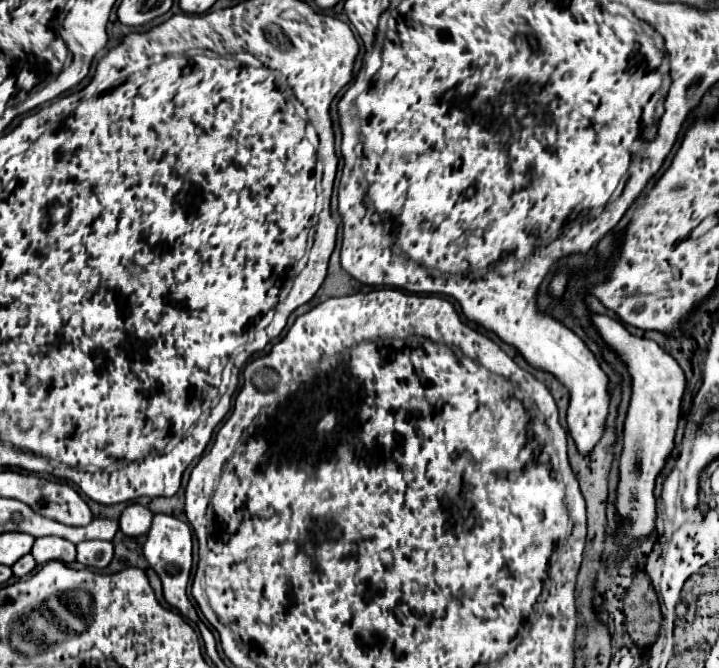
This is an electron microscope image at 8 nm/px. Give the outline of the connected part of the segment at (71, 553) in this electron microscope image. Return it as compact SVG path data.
M39 537L31 549L31 555L35 561L49 563L49 561L63 561L73 563L75 561L75 545L61 539L61 537Z

